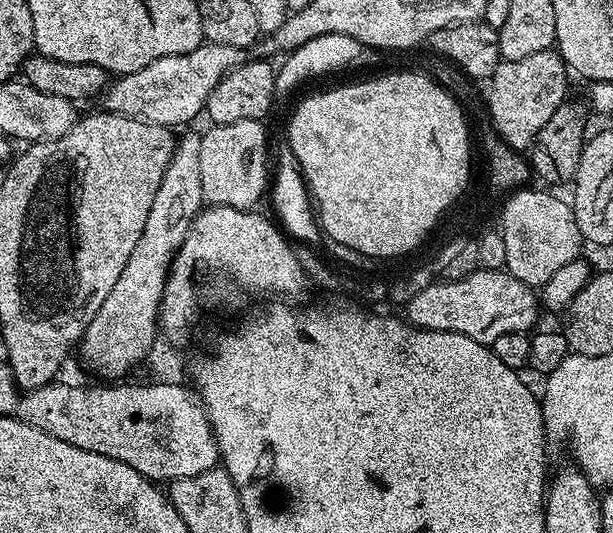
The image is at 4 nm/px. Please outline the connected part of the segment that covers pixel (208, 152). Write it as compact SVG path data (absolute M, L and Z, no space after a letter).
M258 119L216 123L201 135L201 189L208 204L236 207L242 211L254 208L269 187L269 157L267 161L267 131Z

